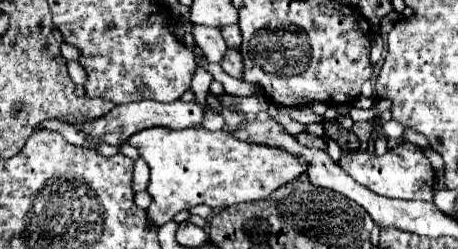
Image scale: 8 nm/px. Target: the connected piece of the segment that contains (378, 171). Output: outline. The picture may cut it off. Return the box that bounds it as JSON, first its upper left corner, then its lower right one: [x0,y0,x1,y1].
[339,143,435,201]

